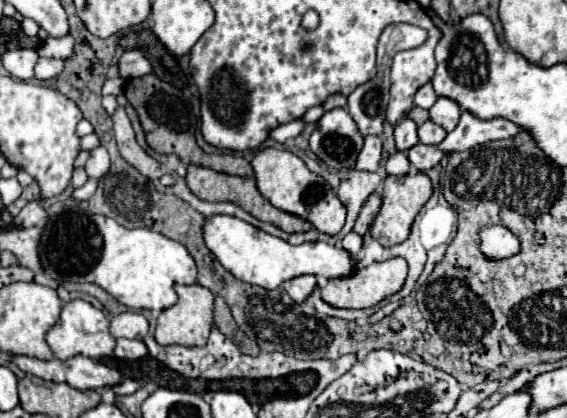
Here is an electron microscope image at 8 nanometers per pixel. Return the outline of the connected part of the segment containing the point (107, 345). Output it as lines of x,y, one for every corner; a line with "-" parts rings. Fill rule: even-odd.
71,300
63,306
59,322
47,332
45,336
49,348
53,350
55,358
59,360
69,360
77,354
87,356
87,358
107,358
115,350
115,338
109,332
109,320
105,314
97,308
93,308
85,300

